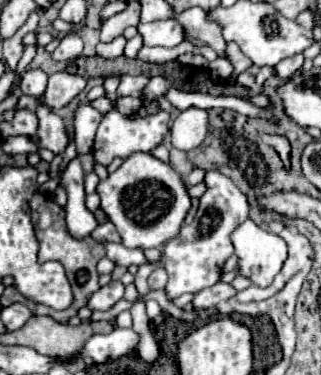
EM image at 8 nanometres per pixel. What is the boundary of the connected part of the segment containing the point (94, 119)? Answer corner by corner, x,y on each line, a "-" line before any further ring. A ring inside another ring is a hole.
82,103
74,113
74,129
76,129
76,149
78,153
90,153
94,145
96,129
102,121
102,115
90,107
88,103

